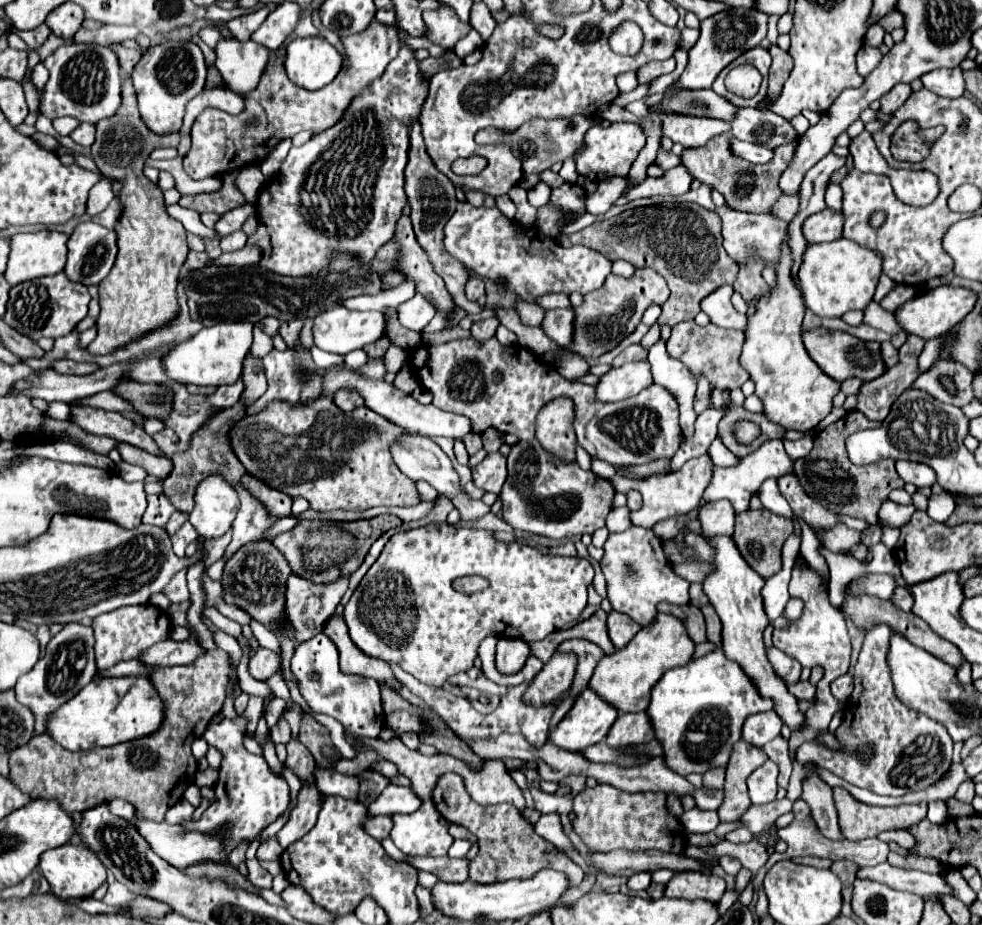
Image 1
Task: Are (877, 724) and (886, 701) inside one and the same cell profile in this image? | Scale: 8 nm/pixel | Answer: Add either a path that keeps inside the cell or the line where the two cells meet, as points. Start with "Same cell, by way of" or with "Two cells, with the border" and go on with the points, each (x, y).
Same cell, by way of (876, 710)

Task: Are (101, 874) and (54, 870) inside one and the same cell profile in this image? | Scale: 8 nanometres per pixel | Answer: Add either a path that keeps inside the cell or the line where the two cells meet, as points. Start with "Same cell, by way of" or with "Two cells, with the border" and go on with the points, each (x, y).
Same cell, by way of (91, 868)

